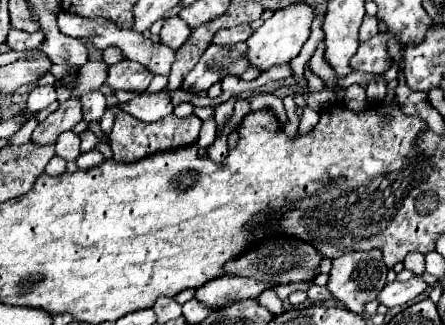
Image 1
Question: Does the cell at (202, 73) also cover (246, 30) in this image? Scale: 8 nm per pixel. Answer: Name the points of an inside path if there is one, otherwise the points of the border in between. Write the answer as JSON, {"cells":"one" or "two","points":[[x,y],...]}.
{"cells":"two","points":[[212,44],[230,46],[236,45],[236,43],[246,42]]}

